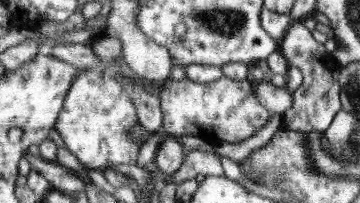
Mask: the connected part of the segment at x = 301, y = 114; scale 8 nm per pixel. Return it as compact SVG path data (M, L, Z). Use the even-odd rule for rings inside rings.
M301 19L290 22L283 40L279 43L279 50L290 67L297 67L303 73L303 84L292 94L294 104L283 115L285 128L303 134L312 131L324 133L342 110L342 95L338 82L341 66L333 59L332 53L325 50L324 44L315 40Z

